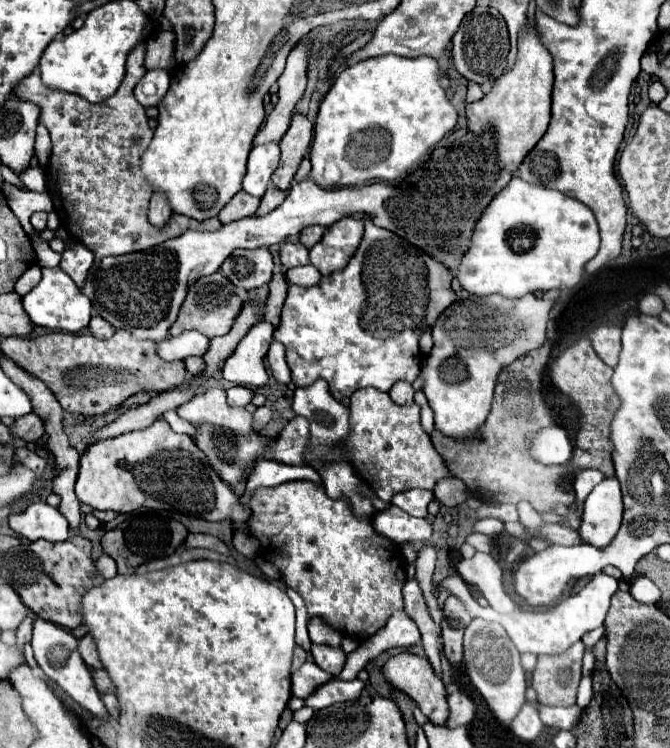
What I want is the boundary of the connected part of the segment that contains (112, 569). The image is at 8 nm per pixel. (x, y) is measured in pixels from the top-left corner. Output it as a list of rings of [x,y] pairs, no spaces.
[[[103,555],[95,565],[97,565],[97,569],[101,571],[101,575],[103,575],[105,579],[109,579],[109,577],[115,577],[115,575],[117,575],[117,565],[115,565],[113,557],[109,557],[109,555]]]

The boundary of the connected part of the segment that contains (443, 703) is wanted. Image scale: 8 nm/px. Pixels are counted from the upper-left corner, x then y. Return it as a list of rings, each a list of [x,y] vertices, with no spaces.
[[[401,653],[391,657],[385,667],[383,667],[385,677],[389,679],[389,683],[401,691],[405,691],[417,705],[419,709],[429,717],[429,721],[433,725],[445,725],[445,721],[449,719],[449,705],[447,705],[447,691],[441,683],[441,679],[433,673],[431,663],[427,661],[427,657],[419,657],[419,655],[411,655],[411,653]]]

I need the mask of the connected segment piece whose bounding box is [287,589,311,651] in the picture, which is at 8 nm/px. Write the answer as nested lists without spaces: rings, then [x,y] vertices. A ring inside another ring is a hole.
[[[287,589],[287,595],[291,597],[295,609],[297,609],[297,645],[305,651],[311,649],[311,639],[307,635],[307,607],[305,607],[305,601],[301,599],[301,595],[293,589]]]

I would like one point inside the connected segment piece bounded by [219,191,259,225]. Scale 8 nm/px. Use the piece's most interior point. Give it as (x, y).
(242, 205)

